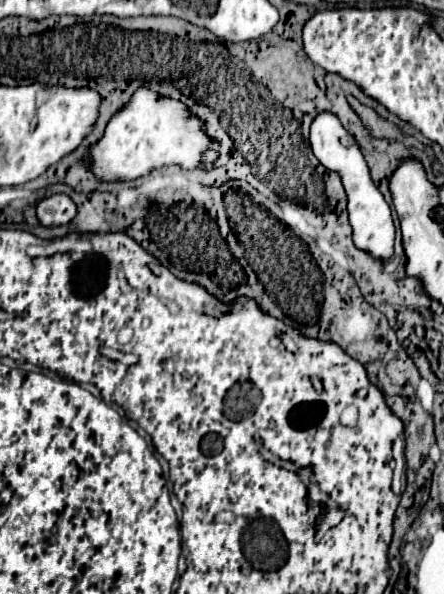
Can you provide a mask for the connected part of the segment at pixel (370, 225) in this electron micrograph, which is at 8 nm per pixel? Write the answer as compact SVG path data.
M321 113L315 117L311 125L311 149L319 163L343 179L343 187L347 193L347 211L349 211L349 225L353 229L353 243L357 249L369 253L373 259L391 257L393 243L395 243L395 225L391 217L391 207L387 205L381 191L375 187L369 167L363 161L363 155L357 155L355 139L347 133L341 121L331 113Z

